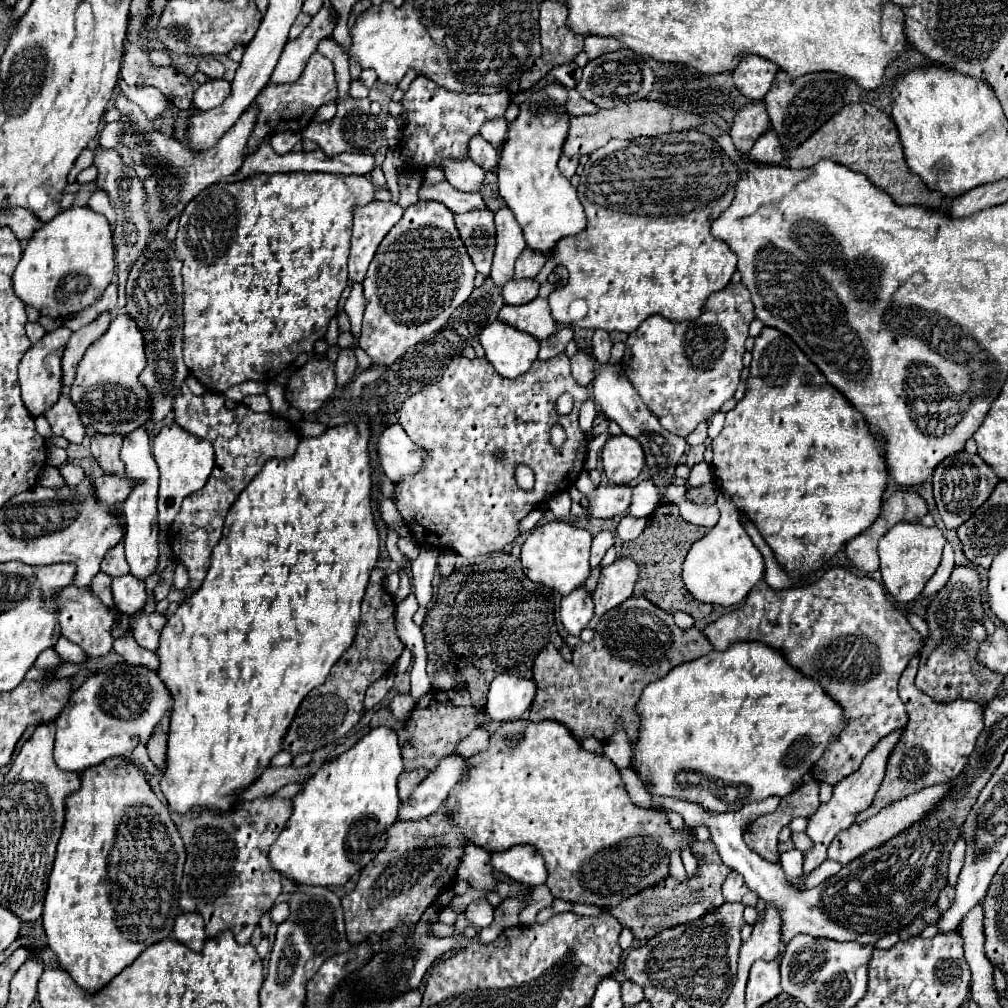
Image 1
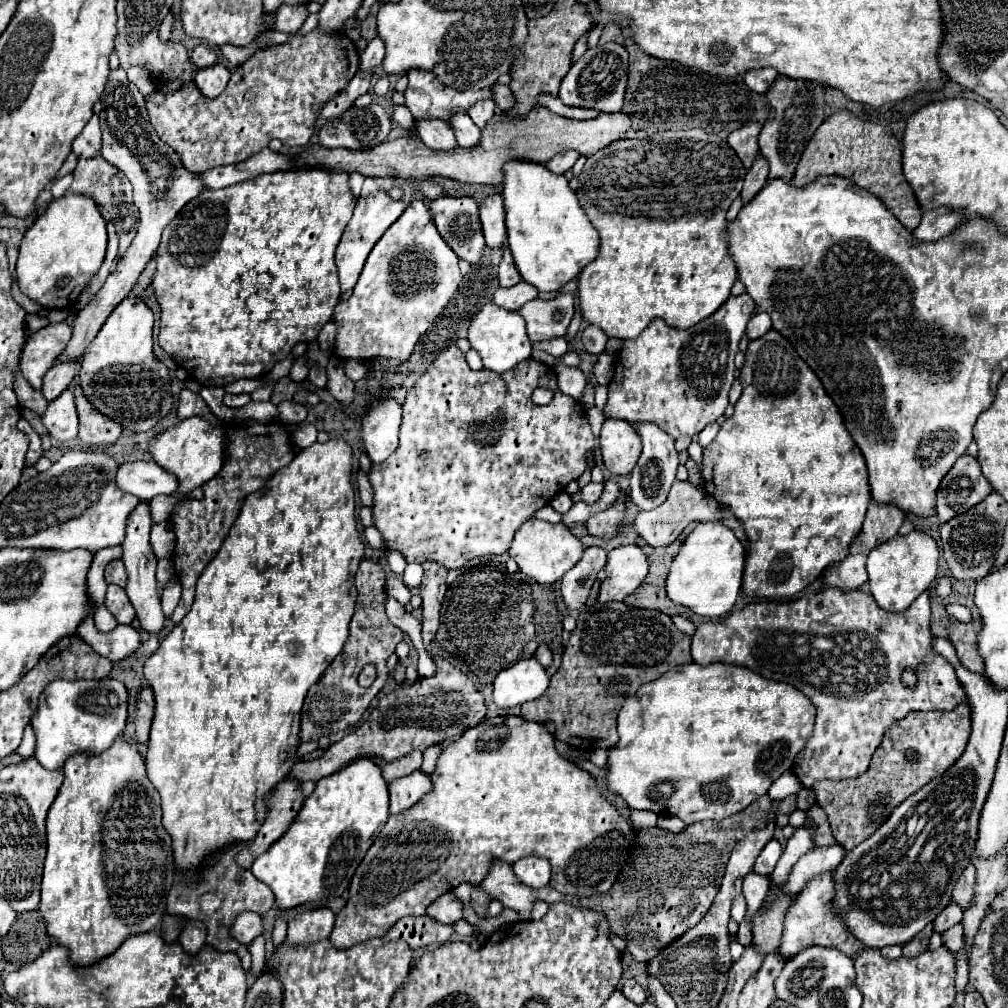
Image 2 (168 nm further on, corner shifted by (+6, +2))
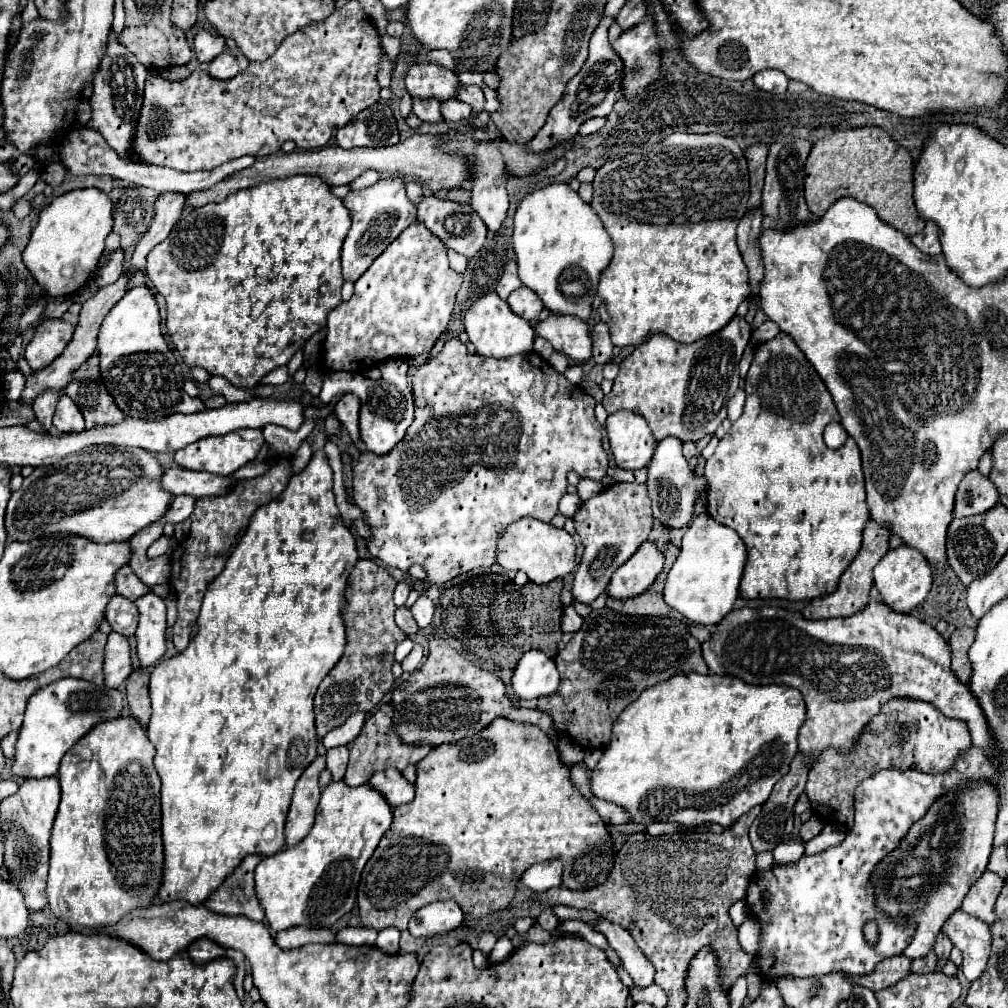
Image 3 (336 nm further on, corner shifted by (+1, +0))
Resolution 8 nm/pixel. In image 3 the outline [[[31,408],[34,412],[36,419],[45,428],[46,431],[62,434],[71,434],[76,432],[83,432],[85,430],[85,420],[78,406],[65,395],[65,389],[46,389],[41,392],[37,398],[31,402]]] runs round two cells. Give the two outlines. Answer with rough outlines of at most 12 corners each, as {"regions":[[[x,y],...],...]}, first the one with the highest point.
{"regions":[[[46,389],[31,402],[36,419],[53,430],[53,414],[65,389]],[[65,395],[56,405],[53,430],[71,434],[85,430],[78,406]]]}

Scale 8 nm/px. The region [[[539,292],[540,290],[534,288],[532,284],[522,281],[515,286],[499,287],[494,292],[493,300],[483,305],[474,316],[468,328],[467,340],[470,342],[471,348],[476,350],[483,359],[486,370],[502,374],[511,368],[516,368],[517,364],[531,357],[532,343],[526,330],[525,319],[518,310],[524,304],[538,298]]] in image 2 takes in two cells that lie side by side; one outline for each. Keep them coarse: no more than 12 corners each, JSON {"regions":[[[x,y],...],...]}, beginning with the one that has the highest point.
{"regions":[[[521,281],[497,288],[492,302],[518,311],[540,290]],[[492,301],[467,340],[498,374],[529,359],[532,343],[520,312]]]}

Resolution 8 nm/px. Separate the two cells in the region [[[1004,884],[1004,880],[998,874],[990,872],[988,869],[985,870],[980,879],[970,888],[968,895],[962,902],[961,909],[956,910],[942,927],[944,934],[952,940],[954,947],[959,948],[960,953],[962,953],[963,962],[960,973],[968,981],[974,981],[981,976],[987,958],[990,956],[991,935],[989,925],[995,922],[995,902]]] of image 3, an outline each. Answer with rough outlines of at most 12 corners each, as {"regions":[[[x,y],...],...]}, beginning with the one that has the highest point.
{"regions":[[[985,870],[970,888],[961,910],[988,925],[1004,884]],[[958,909],[942,931],[962,953],[960,973],[980,977],[989,925]]]}

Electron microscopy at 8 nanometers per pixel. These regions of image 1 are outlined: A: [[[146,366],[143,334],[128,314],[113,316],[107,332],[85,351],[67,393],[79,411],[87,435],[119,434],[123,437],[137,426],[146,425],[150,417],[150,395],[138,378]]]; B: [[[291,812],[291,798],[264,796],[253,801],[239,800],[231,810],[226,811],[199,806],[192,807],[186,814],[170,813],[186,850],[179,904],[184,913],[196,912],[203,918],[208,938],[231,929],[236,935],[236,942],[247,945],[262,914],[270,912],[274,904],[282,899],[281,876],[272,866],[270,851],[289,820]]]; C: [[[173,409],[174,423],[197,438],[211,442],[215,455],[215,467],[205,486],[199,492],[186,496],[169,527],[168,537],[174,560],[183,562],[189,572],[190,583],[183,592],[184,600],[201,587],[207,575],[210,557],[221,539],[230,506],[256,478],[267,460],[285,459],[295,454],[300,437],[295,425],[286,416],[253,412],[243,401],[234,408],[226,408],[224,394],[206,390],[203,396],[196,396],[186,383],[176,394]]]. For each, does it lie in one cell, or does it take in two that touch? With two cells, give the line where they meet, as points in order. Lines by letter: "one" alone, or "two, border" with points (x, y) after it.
A: one
B: one
C: one

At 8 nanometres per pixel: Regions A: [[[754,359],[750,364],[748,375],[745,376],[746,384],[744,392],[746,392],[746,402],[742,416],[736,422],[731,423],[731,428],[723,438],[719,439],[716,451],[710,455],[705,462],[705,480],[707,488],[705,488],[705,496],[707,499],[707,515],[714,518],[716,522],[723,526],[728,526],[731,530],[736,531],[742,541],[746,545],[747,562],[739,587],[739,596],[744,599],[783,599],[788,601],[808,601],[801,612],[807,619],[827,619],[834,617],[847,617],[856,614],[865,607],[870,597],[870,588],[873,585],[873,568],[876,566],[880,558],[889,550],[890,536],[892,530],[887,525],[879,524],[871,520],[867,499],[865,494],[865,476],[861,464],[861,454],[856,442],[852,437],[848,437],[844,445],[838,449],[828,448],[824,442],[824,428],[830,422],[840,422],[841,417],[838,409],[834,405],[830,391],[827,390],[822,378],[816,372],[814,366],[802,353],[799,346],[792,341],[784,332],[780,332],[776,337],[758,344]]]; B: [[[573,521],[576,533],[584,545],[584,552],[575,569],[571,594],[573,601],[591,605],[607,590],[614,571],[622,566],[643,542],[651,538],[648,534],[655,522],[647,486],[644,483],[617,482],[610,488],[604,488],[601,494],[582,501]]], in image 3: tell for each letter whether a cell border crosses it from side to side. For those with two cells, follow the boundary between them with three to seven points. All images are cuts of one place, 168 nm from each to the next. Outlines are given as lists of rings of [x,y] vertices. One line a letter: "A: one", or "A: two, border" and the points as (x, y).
A: two, border (870, 519), (863, 527), (856, 555), (834, 588), (808, 599)
B: one

